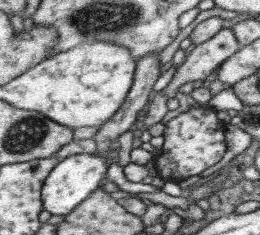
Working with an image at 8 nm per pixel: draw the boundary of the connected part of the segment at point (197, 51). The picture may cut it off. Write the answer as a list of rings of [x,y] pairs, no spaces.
[[[222,28],[210,39],[190,47],[184,61],[175,69],[168,84],[161,89],[167,99],[174,98],[177,89],[189,81],[210,79],[212,72],[240,48],[230,28]]]

